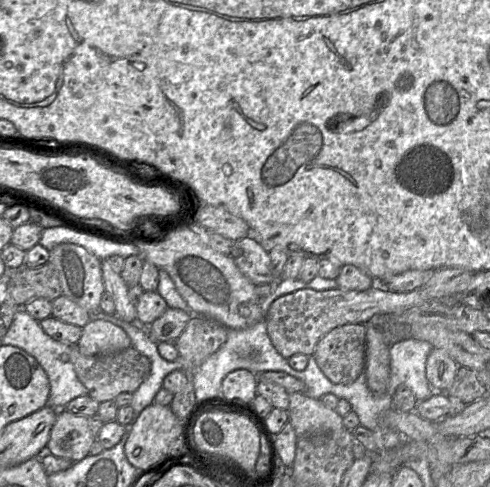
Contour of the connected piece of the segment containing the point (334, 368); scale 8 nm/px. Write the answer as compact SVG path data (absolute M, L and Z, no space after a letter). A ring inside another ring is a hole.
M345 324L319 340L312 355L331 382L348 385L364 371L366 330L367 324Z

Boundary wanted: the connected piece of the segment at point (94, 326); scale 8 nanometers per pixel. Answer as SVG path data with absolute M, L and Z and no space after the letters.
M91 318L82 327L77 347L83 355L114 353L131 347L131 339L119 326L103 319Z

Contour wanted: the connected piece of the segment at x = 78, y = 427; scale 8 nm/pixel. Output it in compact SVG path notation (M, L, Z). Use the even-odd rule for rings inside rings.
M66 409L58 416L47 443L49 454L78 462L89 455L97 439L89 427L88 417L75 415Z

